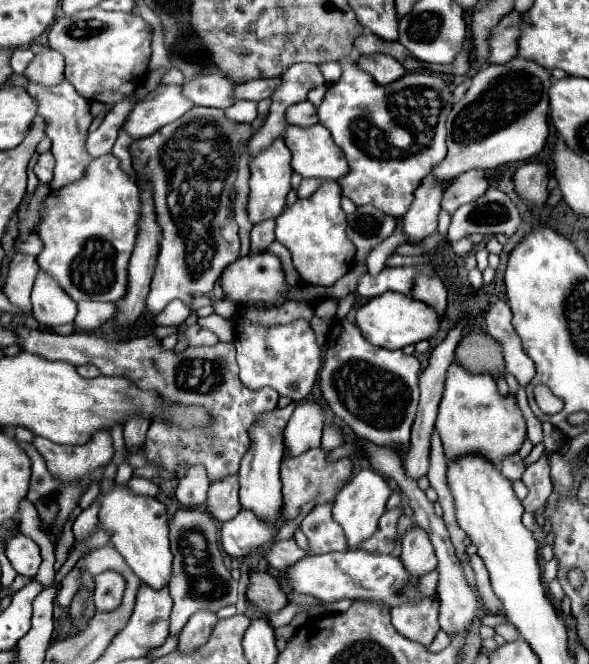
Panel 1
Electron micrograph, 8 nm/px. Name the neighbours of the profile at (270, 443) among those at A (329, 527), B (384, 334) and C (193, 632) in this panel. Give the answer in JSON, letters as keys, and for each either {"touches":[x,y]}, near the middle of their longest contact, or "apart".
{"A":"apart","B":"apart","C":"apart"}

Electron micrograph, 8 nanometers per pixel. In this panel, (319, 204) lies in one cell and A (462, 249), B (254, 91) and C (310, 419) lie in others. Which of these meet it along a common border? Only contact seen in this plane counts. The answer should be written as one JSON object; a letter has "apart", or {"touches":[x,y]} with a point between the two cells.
{"A":"apart","B":"apart","C":"apart"}

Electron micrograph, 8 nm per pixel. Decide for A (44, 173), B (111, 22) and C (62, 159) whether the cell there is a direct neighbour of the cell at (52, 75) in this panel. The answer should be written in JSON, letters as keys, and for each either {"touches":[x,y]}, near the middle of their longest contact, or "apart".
{"A":"apart","B":{"touches":[61,55]},"C":{"touches":[46,85]}}

